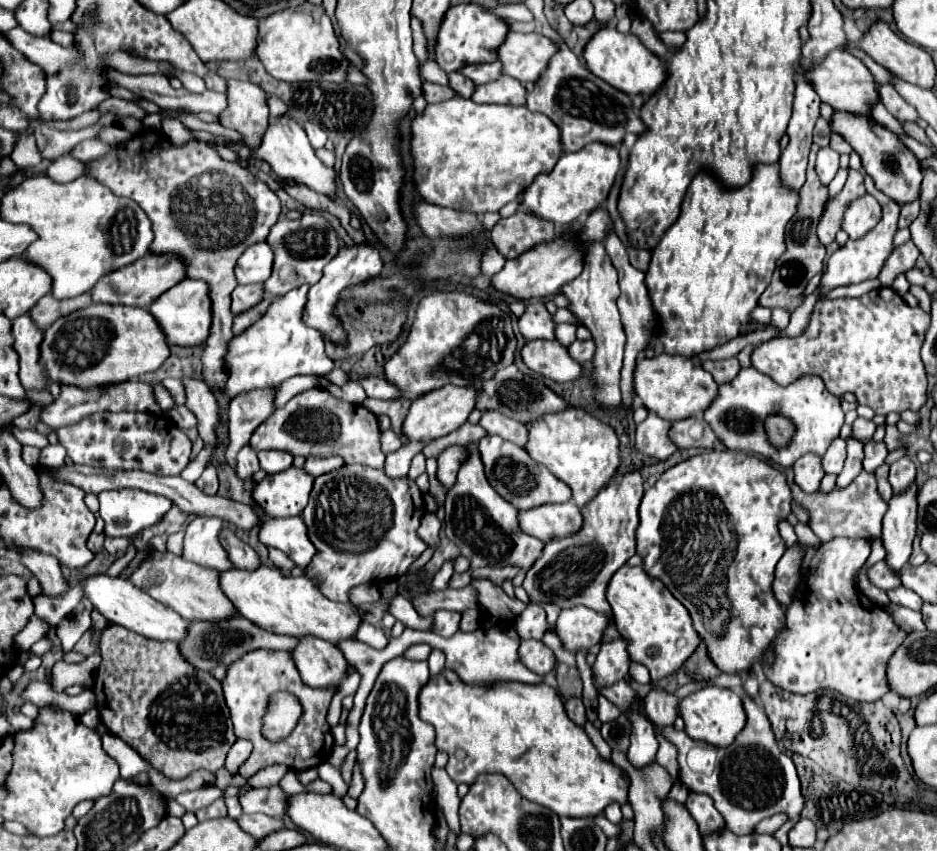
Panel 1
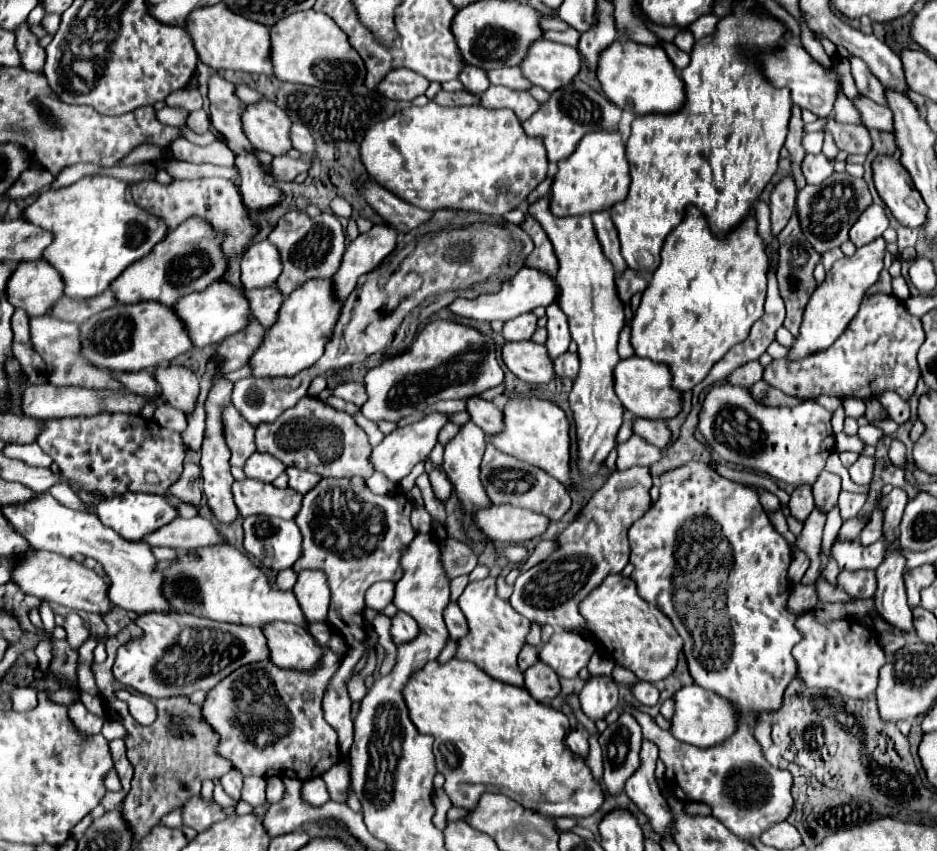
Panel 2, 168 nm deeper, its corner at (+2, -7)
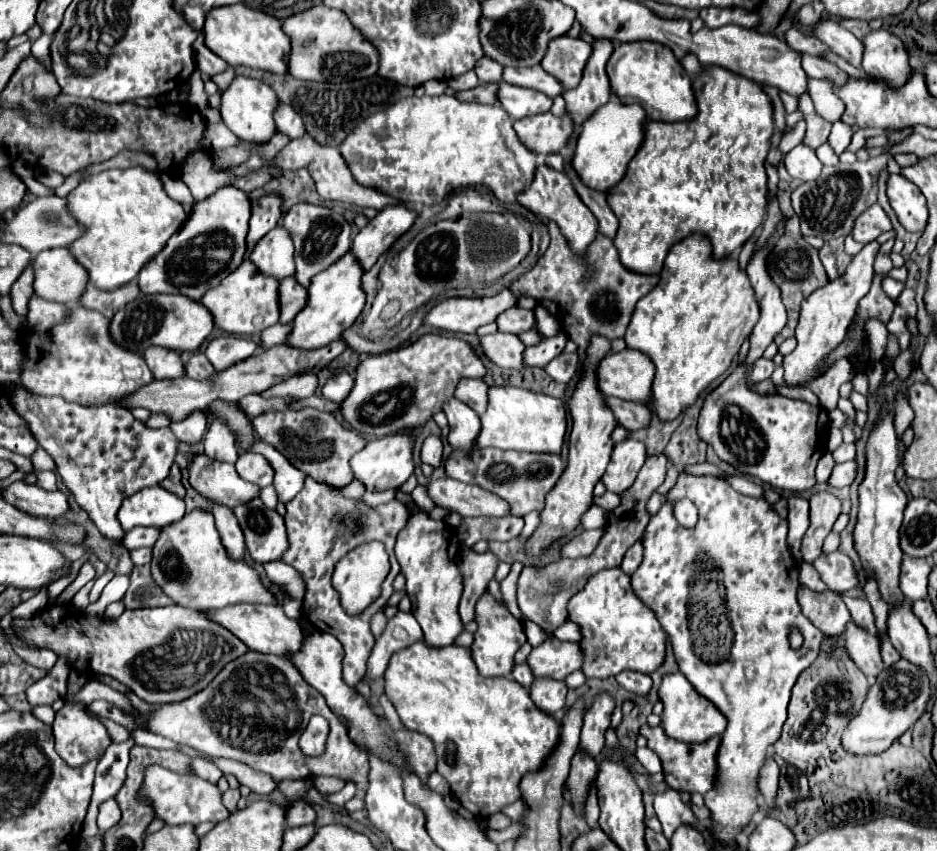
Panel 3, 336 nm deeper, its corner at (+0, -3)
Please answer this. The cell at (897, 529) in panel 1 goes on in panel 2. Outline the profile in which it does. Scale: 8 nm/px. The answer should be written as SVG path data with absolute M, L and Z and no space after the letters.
M889 546L885 562L877 568L877 592L875 592L875 610L879 616L891 624L901 634L915 634L913 614L907 604L905 586L905 558Z

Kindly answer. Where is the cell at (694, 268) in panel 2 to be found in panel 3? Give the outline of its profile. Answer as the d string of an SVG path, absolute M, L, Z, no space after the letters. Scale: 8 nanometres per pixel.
M689 234L685 240L677 242L667 252L665 266L659 274L659 284L637 302L637 308L631 316L625 334L627 346L647 354L657 368L651 408L657 412L661 420L675 420L679 412L695 404L701 390L705 390L731 366L741 344L749 338L753 326L757 324L759 314L761 308L757 304L757 296L747 272L739 266L739 260L733 256L715 258L707 236Z

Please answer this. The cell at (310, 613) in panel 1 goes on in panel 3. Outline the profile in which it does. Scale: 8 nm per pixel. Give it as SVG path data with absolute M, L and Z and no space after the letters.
M193 510L181 522L163 528L161 538L153 546L153 580L179 606L193 610L215 610L233 604L271 604L279 606L271 590L267 590L259 574L245 562L233 560L221 544L219 532L209 510Z

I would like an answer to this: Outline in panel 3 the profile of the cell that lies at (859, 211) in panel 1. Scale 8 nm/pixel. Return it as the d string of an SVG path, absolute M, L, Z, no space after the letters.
M873 204L869 206L855 222L853 226L853 232L851 236L861 242L861 244L867 244L871 240L875 240L879 234L891 230L891 222L889 222L889 216L885 214L885 210L879 206L879 204Z

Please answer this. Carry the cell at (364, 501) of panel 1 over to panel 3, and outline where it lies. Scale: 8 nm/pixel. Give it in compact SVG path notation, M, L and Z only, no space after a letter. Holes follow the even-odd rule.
M307 478L305 490L301 490L293 500L287 502L287 514L285 514L285 526L289 534L289 550L285 552L283 562L291 564L303 574L305 580L305 600L303 600L303 614L305 618L319 630L325 630L333 634L345 648L345 658L343 658L343 682L347 686L357 688L359 680L363 680L367 672L367 660L373 650L373 636L369 630L369 620L371 616L387 602L387 598L393 594L391 582L399 574L399 564L393 554L395 538L397 534L407 526L409 522L409 508L399 502L391 500L387 504L381 504L377 508L371 508L363 504L361 500L351 500L343 496L343 488L317 482L313 478ZM379 540L385 544L385 550L389 554L391 562L391 572L381 584L381 594L373 604L369 604L361 614L347 614L345 608L341 606L341 598L337 590L331 586L331 576L335 564L349 552L349 548L357 548L361 544Z

